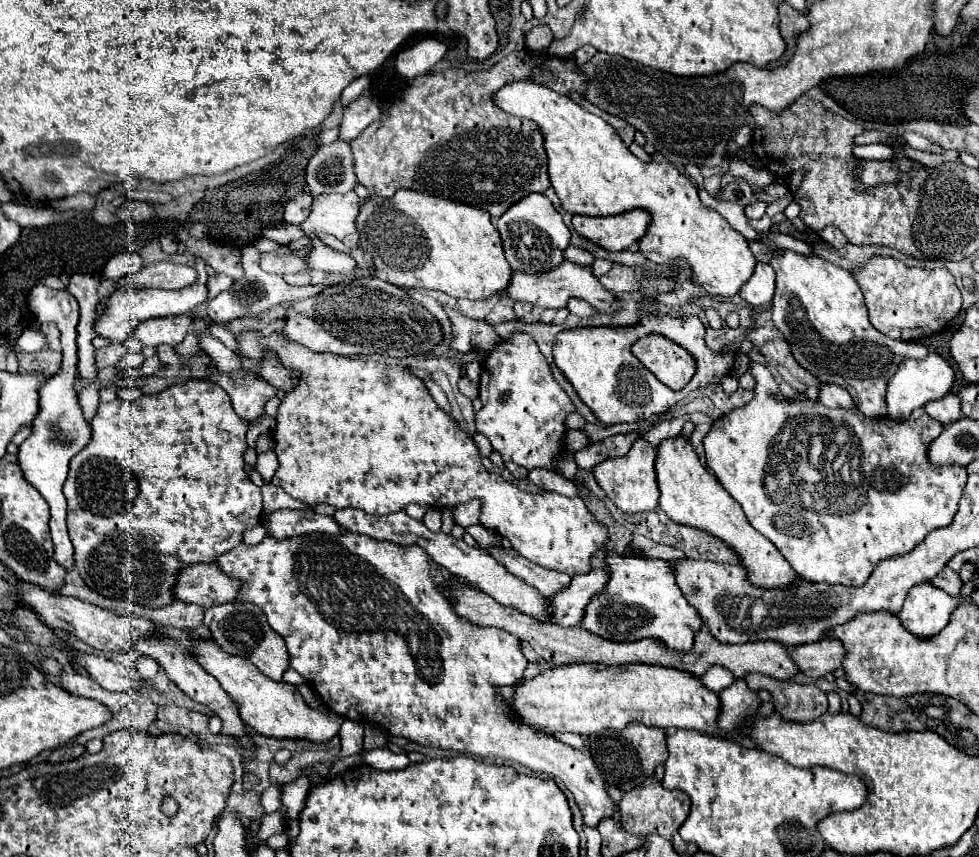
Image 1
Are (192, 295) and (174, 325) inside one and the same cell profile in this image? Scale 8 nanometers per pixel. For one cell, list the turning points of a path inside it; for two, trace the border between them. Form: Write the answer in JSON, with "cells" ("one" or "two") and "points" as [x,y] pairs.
{"cells":"two","points":[[133,339],[134,329],[138,327],[140,323],[145,322],[145,320],[165,316],[193,314]]}

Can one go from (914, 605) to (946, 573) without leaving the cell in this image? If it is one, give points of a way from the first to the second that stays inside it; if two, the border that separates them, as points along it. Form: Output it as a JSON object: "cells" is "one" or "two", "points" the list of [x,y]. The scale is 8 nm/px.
{"cells":"two","points":[[929,581],[933,586],[941,588],[941,590],[944,590],[945,592],[947,592],[947,594],[950,594],[951,596],[960,595]]}

